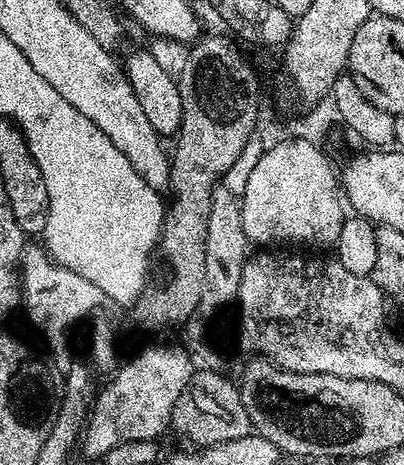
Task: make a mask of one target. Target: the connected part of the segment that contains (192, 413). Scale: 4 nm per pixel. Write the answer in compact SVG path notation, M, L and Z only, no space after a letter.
M210 370L214 372L195 371L190 377L188 386L184 386L184 390L180 390L180 398L176 398L176 406L172 406L172 414L170 415L170 423L173 431L178 431L180 435L191 440L194 446L209 446L211 444L223 444L224 442L232 442L236 438L244 438L251 435L252 425L248 418L248 410L244 410L244 402L242 401L242 393L239 385L234 384L226 376L221 376L218 370Z

